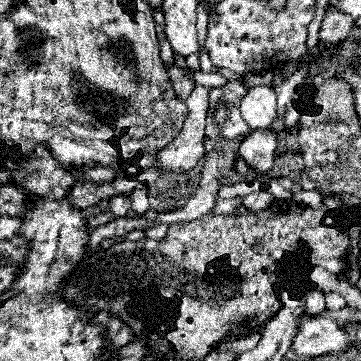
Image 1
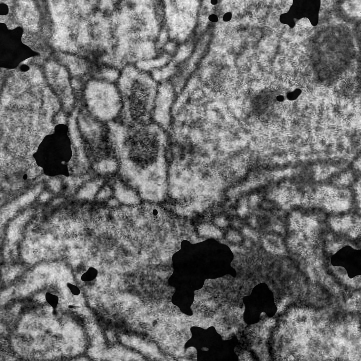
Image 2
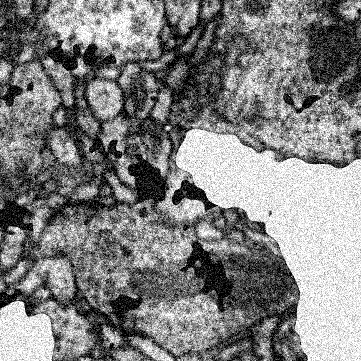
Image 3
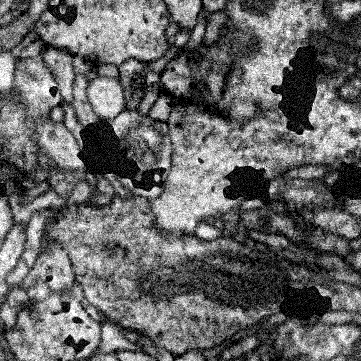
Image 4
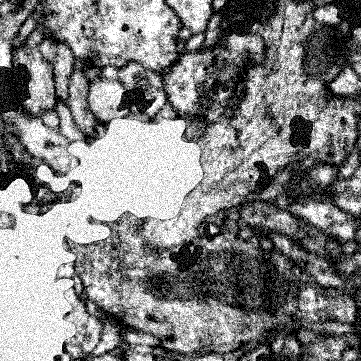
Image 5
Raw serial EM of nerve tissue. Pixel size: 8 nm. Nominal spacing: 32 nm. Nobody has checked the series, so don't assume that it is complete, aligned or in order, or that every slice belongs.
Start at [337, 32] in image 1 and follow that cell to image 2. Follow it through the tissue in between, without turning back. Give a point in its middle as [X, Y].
[26, 12]

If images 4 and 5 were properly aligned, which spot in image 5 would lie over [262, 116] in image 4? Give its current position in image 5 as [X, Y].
[260, 116]

